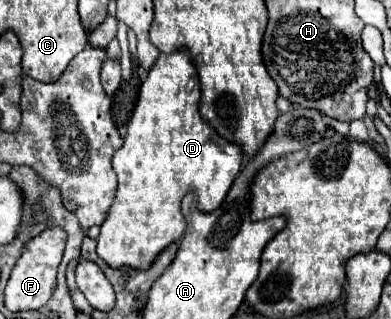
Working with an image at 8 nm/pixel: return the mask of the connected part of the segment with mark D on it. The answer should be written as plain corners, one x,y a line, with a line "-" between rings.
176,51
170,55
160,53
154,67
148,71
148,77
140,86
140,96
136,109
128,123
128,133
124,137
122,149
114,153
112,167
118,175
118,189
114,203
108,211
106,221
100,227
98,237
98,257
110,267
132,267
148,269
154,263
154,257
162,253
168,245
176,243
186,229
184,215
180,211
182,197
188,191
196,193
200,211
214,211
222,205
230,185
242,169
242,149
234,143
222,139
198,113
200,103
200,81
196,67
186,51

